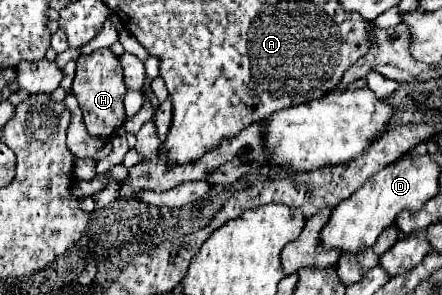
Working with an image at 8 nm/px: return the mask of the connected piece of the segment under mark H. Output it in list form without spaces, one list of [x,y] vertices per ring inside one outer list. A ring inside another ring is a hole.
[[[94,50],[92,54],[82,54],[76,60],[76,78],[72,84],[72,92],[80,104],[80,110],[84,114],[84,124],[90,136],[108,140],[120,128],[126,120],[124,114],[124,76],[122,76],[122,66],[120,60],[108,50]]]

